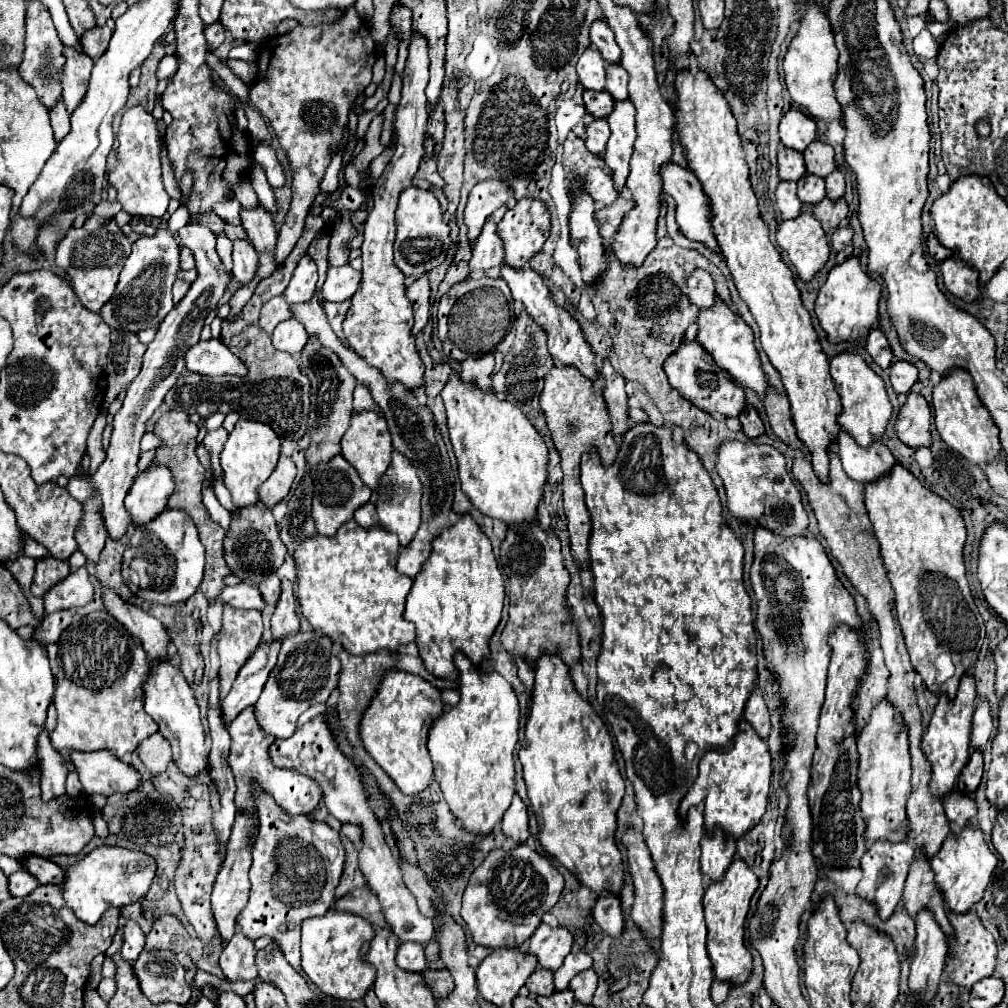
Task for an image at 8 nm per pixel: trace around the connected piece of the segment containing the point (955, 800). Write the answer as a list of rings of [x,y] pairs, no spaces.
[[[957,790],[949,792],[949,796],[945,796],[943,808],[945,808],[953,834],[959,834],[963,830],[963,826],[977,814],[975,800],[971,796],[961,796],[961,792],[957,792]]]

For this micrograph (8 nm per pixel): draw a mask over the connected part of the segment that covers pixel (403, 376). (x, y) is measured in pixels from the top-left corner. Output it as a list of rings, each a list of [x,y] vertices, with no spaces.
[[[413,32],[409,58],[405,66],[405,80],[401,102],[397,106],[397,148],[393,160],[387,164],[385,172],[377,180],[373,194],[373,208],[365,222],[365,240],[361,246],[363,258],[363,278],[359,290],[353,296],[353,304],[343,322],[343,332],[349,346],[365,358],[371,366],[377,366],[389,382],[403,382],[409,390],[417,390],[423,384],[423,362],[415,348],[415,338],[411,336],[413,312],[411,302],[405,296],[403,280],[405,276],[393,264],[393,240],[395,240],[395,210],[399,194],[413,186],[413,176],[423,158],[423,142],[427,128],[427,96],[425,86],[429,82],[429,58],[427,42]]]

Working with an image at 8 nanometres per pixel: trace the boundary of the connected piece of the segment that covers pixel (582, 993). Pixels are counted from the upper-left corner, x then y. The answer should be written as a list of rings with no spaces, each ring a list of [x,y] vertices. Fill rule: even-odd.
[[[585,970],[585,972],[577,974],[577,976],[571,980],[569,988],[573,990],[573,994],[575,994],[575,998],[577,998],[579,1002],[591,1004],[591,998],[593,998],[593,994],[595,994],[595,990],[597,990],[597,974],[595,974],[593,970]]]

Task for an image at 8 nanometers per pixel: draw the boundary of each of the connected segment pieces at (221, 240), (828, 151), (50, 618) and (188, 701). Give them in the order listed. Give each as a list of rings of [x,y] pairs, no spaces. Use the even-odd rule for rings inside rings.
[[[220,234],[216,237],[217,252],[224,264],[229,270],[231,270],[231,250],[233,250],[233,242],[229,240],[224,234]]]
[[[813,140],[813,144],[809,144],[809,148],[803,154],[805,154],[807,172],[825,178],[827,174],[831,174],[835,170],[833,146],[831,144],[827,144],[823,140]]]
[[[61,610],[61,612],[53,612],[53,614],[47,614],[41,622],[39,628],[35,628],[33,632],[33,640],[37,640],[41,646],[47,646],[47,644],[53,644],[57,642],[59,634],[71,624],[71,612],[69,610]]]
[[[159,662],[151,668],[145,682],[145,712],[159,724],[159,734],[171,744],[173,762],[185,776],[197,778],[203,772],[209,774],[209,752],[205,746],[203,724],[199,720],[197,700],[181,670],[173,668],[169,662]]]

